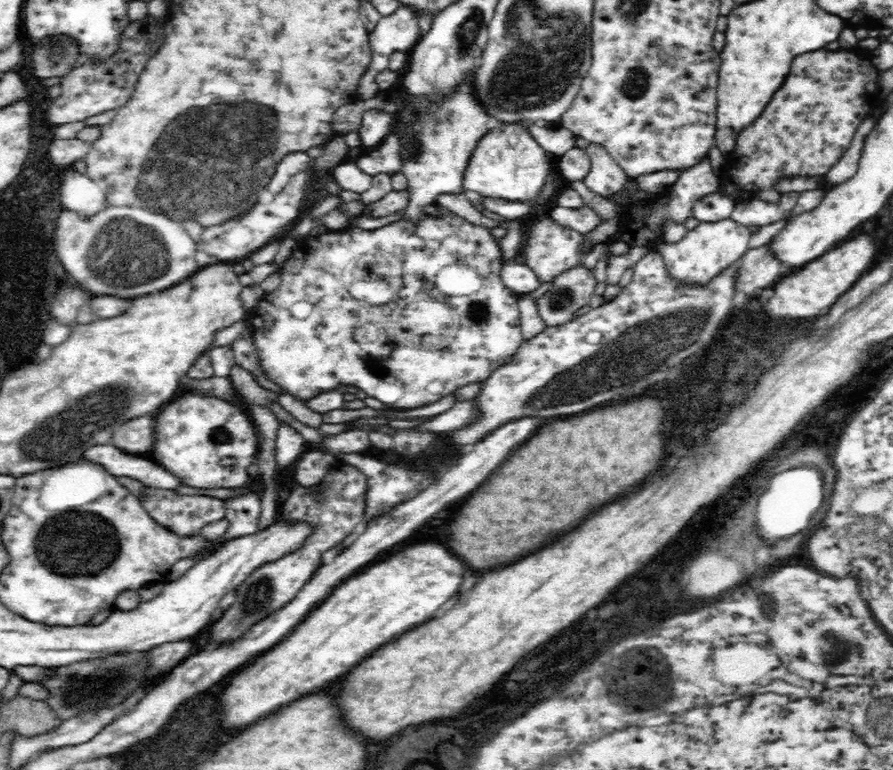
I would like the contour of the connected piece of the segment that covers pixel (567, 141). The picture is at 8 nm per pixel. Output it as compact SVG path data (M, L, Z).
M531 122L529 131L546 152L554 155L554 161L576 147L576 135L557 124Z

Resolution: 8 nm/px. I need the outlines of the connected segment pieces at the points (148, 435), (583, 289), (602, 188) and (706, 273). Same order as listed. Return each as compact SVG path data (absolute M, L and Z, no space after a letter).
M146 414L118 425L111 436L112 444L131 455L149 456L154 442L155 416Z
M578 266L553 278L549 290L535 301L547 327L566 324L574 312L588 304L598 284L592 271Z
M590 143L585 151L589 154L591 169L583 181L592 192L607 198L610 194L622 189L630 180L602 145Z
M726 218L718 222L697 222L694 228L688 228L686 234L679 242L658 243L655 252L662 255L663 261L671 276L683 280L683 282L697 282L706 284L716 274L724 271L727 267L733 266L744 252L748 251L750 240L750 229L744 225Z

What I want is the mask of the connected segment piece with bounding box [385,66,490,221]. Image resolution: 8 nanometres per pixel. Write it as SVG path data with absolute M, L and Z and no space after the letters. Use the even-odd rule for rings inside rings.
M478 66L466 72L464 80L452 86L450 94L442 96L440 100L431 100L423 94L411 94L405 86L397 85L397 94L388 100L385 111L392 118L392 130L400 137L400 159L402 172L407 176L407 191L410 193L408 206L405 208L405 218L418 221L425 217L424 206L435 205L438 194L454 194L462 192L462 178L466 173L478 141L489 131L489 114L485 106L478 101L477 90L474 85L475 72ZM408 123L404 134L399 130Z

